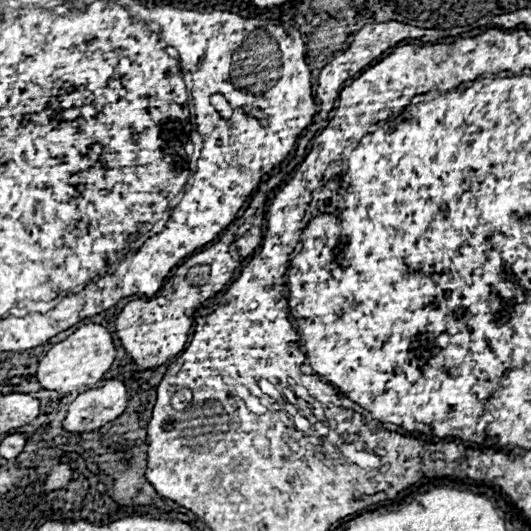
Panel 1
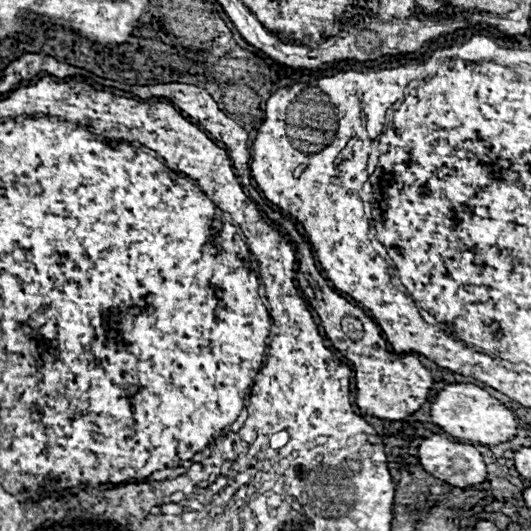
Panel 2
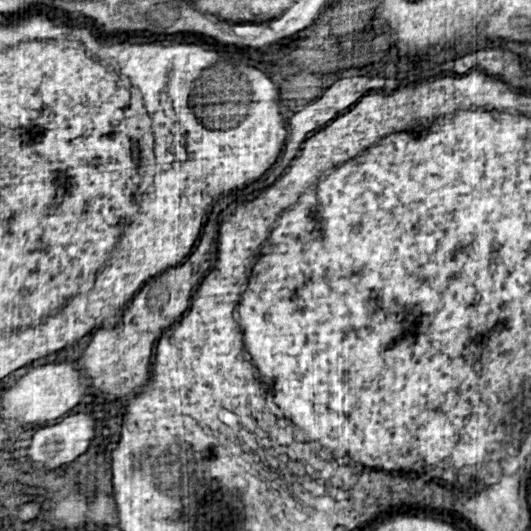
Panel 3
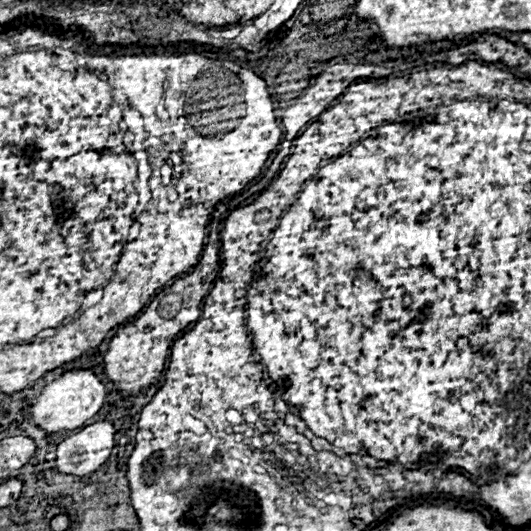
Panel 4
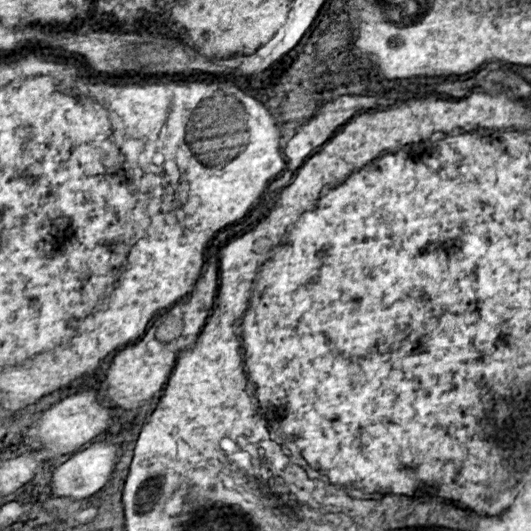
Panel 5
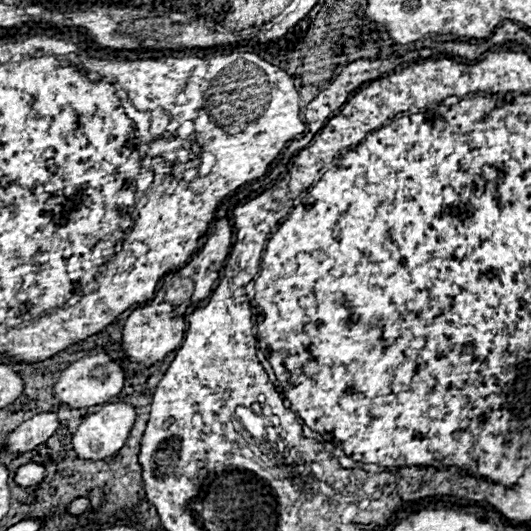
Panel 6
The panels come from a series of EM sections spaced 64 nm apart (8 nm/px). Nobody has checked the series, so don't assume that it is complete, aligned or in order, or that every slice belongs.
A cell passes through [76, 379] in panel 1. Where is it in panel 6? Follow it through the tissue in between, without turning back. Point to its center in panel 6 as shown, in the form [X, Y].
[79, 388]

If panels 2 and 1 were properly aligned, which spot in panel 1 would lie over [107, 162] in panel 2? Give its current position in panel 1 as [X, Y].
[456, 114]

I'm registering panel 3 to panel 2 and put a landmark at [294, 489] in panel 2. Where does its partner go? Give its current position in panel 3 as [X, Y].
[217, 469]

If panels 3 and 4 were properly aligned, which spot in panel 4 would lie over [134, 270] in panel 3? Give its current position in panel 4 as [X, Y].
[142, 284]

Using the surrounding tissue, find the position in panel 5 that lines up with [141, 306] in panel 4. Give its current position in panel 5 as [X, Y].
[139, 333]

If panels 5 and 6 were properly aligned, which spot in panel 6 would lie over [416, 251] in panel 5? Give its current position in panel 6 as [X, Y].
[432, 216]

